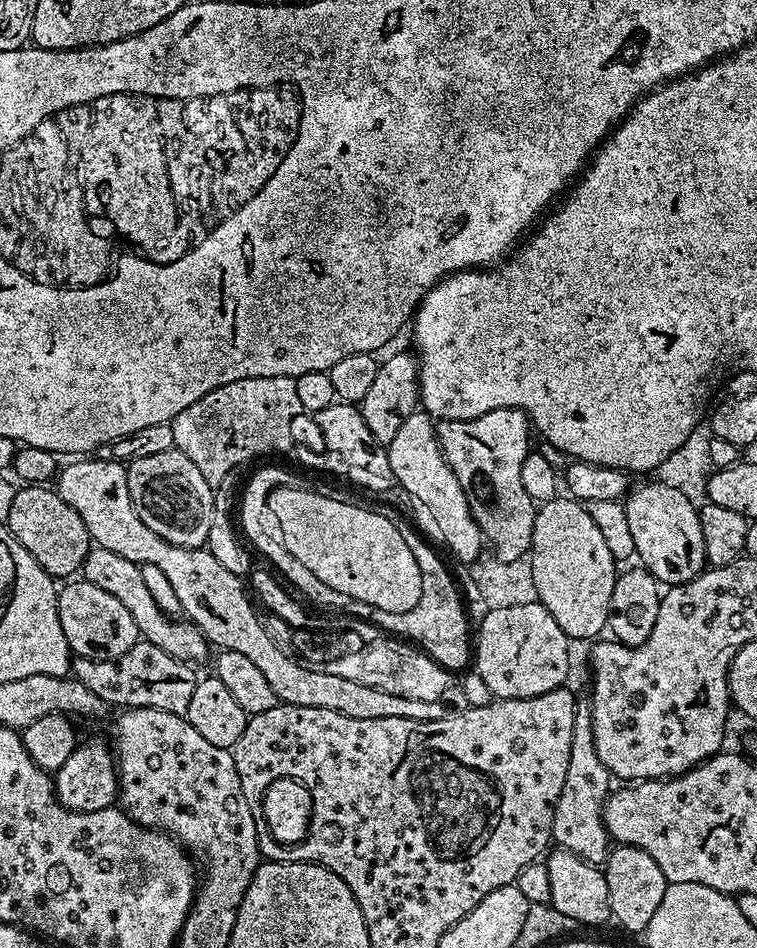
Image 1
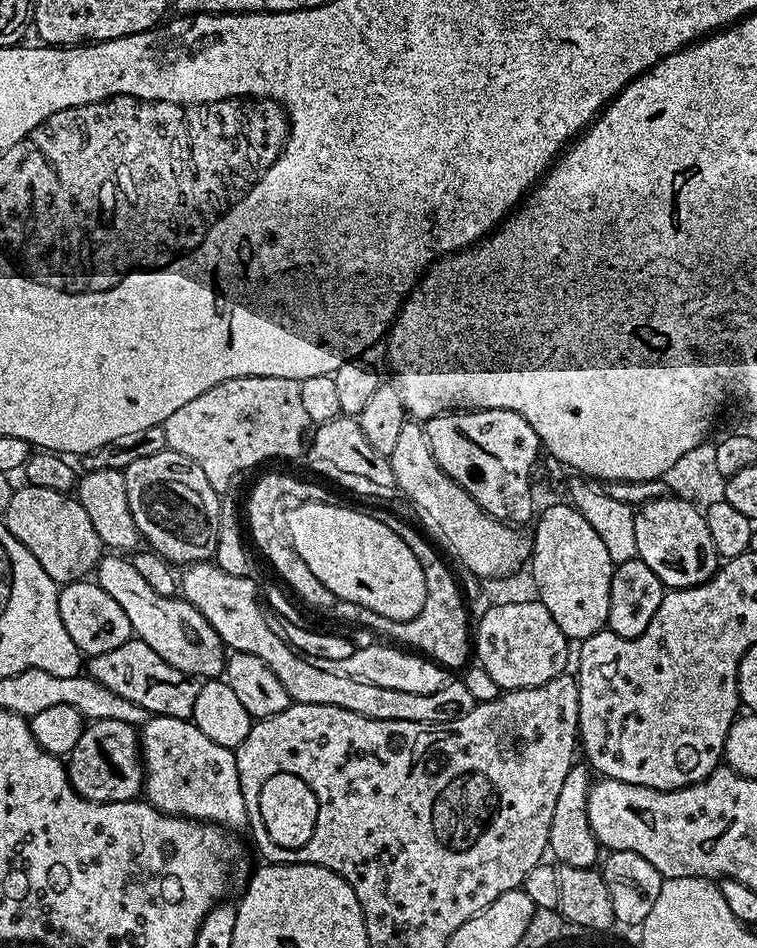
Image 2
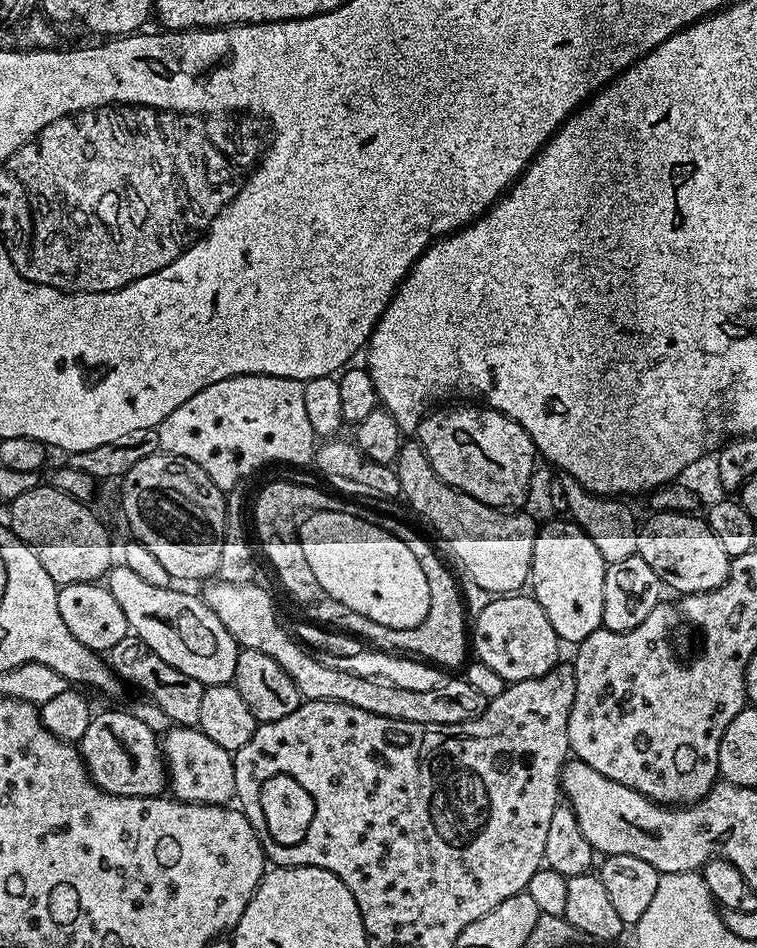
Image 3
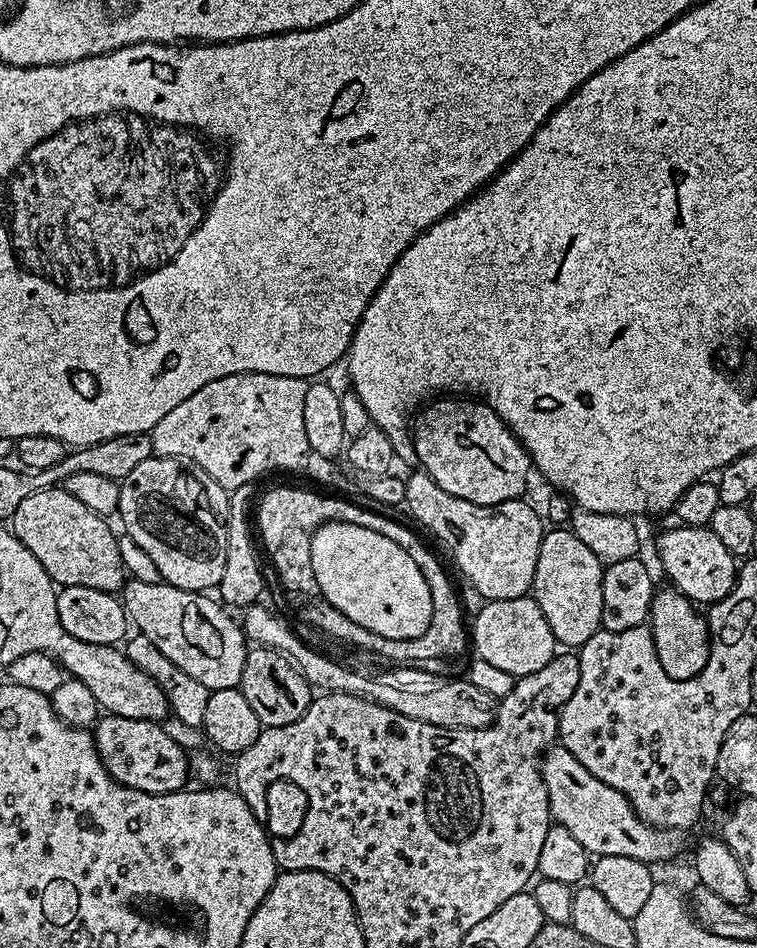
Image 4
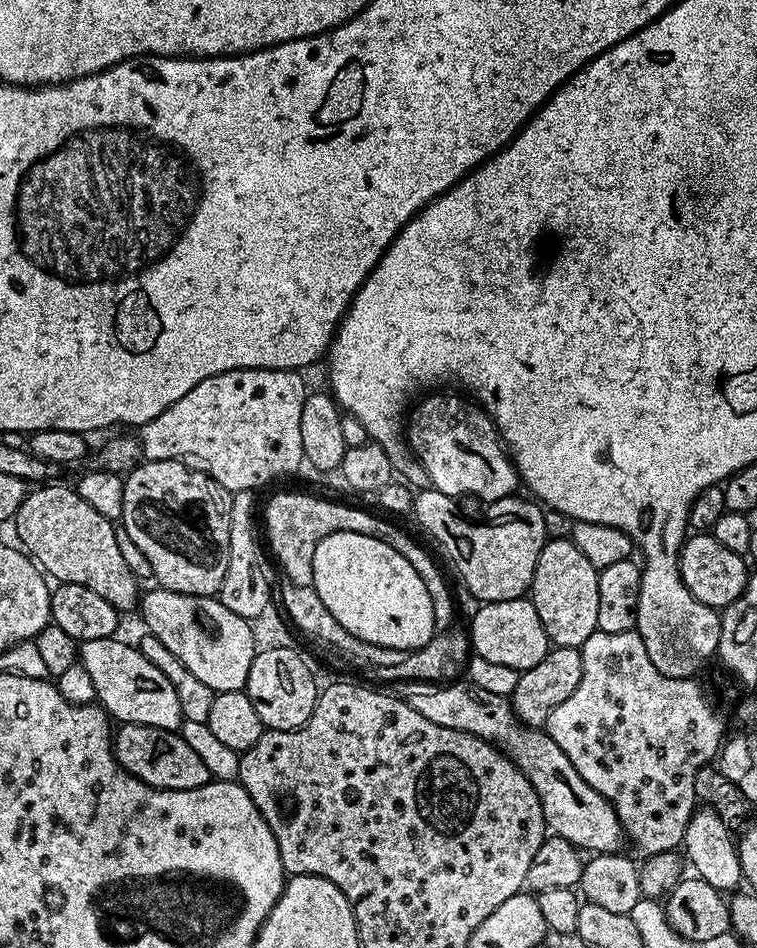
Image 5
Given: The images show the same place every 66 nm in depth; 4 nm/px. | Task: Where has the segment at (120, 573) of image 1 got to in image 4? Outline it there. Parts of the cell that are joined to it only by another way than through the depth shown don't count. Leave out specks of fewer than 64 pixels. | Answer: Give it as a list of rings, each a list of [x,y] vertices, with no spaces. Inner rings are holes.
[[[129,579],[122,589],[124,611],[127,612],[135,631],[141,636],[150,638],[150,642],[154,642],[154,646],[158,646],[158,650],[162,650],[162,654],[166,654],[166,658],[170,658],[170,662],[178,666],[178,670],[186,670],[190,678],[202,682],[202,686],[209,690],[234,688],[239,685],[242,678],[242,666],[246,666],[250,644],[244,635],[243,627],[237,621],[235,624],[223,612],[225,609],[210,597],[211,595],[202,592],[178,590],[163,582],[155,584],[133,579]]]

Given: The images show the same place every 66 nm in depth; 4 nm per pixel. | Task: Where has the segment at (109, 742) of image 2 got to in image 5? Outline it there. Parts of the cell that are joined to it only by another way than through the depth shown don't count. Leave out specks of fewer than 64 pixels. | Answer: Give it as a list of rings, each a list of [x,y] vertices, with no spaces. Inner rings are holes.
[[[120,724],[112,737],[112,753],[134,778],[162,790],[194,790],[214,779],[213,772],[206,770],[206,762],[198,758],[198,753],[186,743],[186,738],[182,738],[179,731],[141,724]]]

